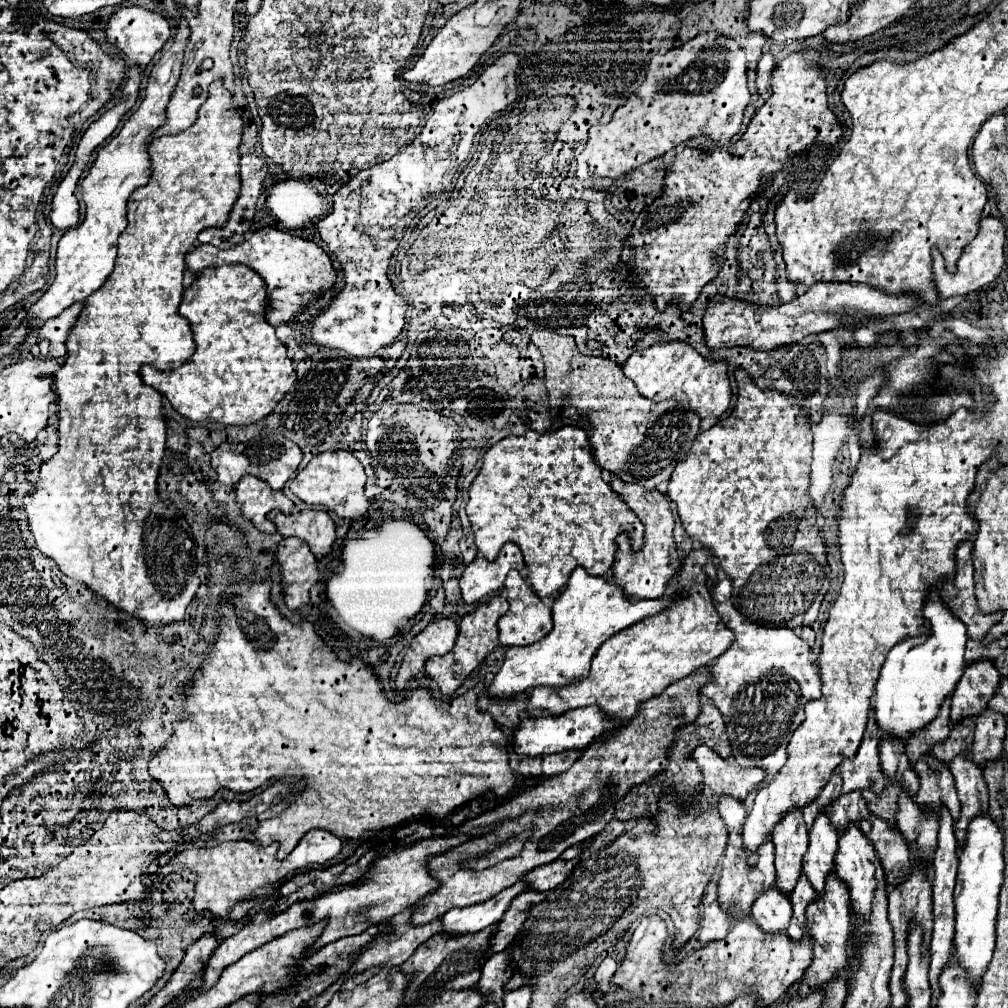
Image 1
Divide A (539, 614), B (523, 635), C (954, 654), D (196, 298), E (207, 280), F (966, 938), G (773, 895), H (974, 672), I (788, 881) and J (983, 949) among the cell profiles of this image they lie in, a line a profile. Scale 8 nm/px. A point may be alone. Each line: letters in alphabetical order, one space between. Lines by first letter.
A B
C
D E
F J
G
H
I

